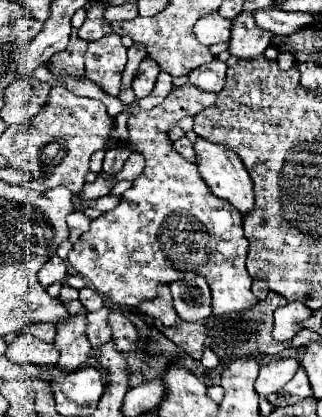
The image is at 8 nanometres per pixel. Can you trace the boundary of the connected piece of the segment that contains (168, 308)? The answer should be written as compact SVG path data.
M162 286L158 298L140 304L138 310L156 318L156 320L160 320L164 326L174 326L176 322L180 322L180 316L174 312L174 304L172 304L172 296L170 296L168 286Z

